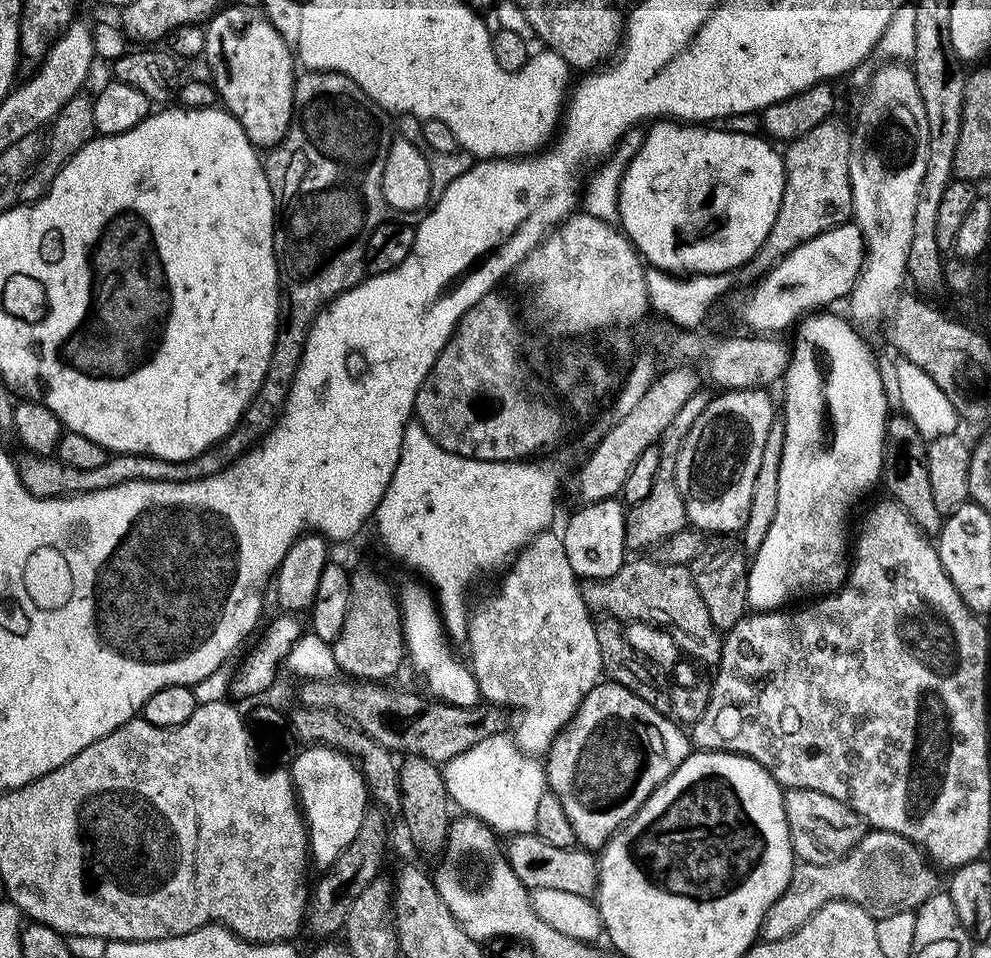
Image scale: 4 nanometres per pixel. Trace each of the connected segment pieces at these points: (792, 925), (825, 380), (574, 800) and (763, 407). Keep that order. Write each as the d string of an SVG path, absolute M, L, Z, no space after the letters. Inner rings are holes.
M865 831L852 850L832 864L797 863L786 890L776 899L764 919L760 936L764 940L781 940L798 931L807 920L831 900L845 900L862 906L874 918L911 912L938 890L937 869L923 852L902 834Z
M824 310L819 314L809 314L804 317L803 320L799 321L798 327L795 329L796 341L791 341L790 344L790 355L788 358L788 369L785 370L782 377L782 385L784 384L784 421L782 421L782 427L784 429L784 446L782 450L782 466L778 472L778 511L774 513L774 522L770 526L770 531L767 532L766 538L762 542L762 546L754 553L750 560L750 567L748 569L748 606L749 609L758 612L771 612L773 610L783 609L785 606L791 605L793 602L791 600L796 600L799 596L808 596L804 598L819 598L827 593L836 592L839 588L844 587L847 579L848 573L850 571L850 536L848 540L848 515L852 512L852 507L871 490L875 484L879 485L881 483L882 477L884 475L884 439L888 433L888 418L890 415L890 409L888 409L888 396L884 393L884 380L880 377L880 368L876 365L876 360L872 357L872 352L870 349L864 345L863 340L858 336L857 329L853 327L851 323L842 315L831 316L831 311Z
M601 682L588 691L571 724L556 735L556 741L546 753L546 784L558 802L562 802L562 810L566 810L566 818L574 826L576 844L599 850L641 808L646 798L678 770L689 751L689 733L675 719L654 710L638 694L630 694L626 686Z
M758 388L724 390L696 416L692 429L678 444L676 453L676 485L684 499L688 524L705 534L736 534L741 531L750 510L750 494L754 494L754 478L762 463L762 450L774 426L772 400L767 391Z

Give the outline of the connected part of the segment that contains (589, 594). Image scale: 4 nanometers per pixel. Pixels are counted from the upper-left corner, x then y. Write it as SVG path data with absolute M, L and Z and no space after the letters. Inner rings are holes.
M629 559L614 574L605 580L584 580L582 584L584 601L593 613L621 622L641 620L658 626L678 642L685 657L693 656L704 664L715 666L720 663L724 636L720 629L710 622L706 602L694 586L691 571L685 566L666 566L657 560ZM600 612L600 613L599 613Z

